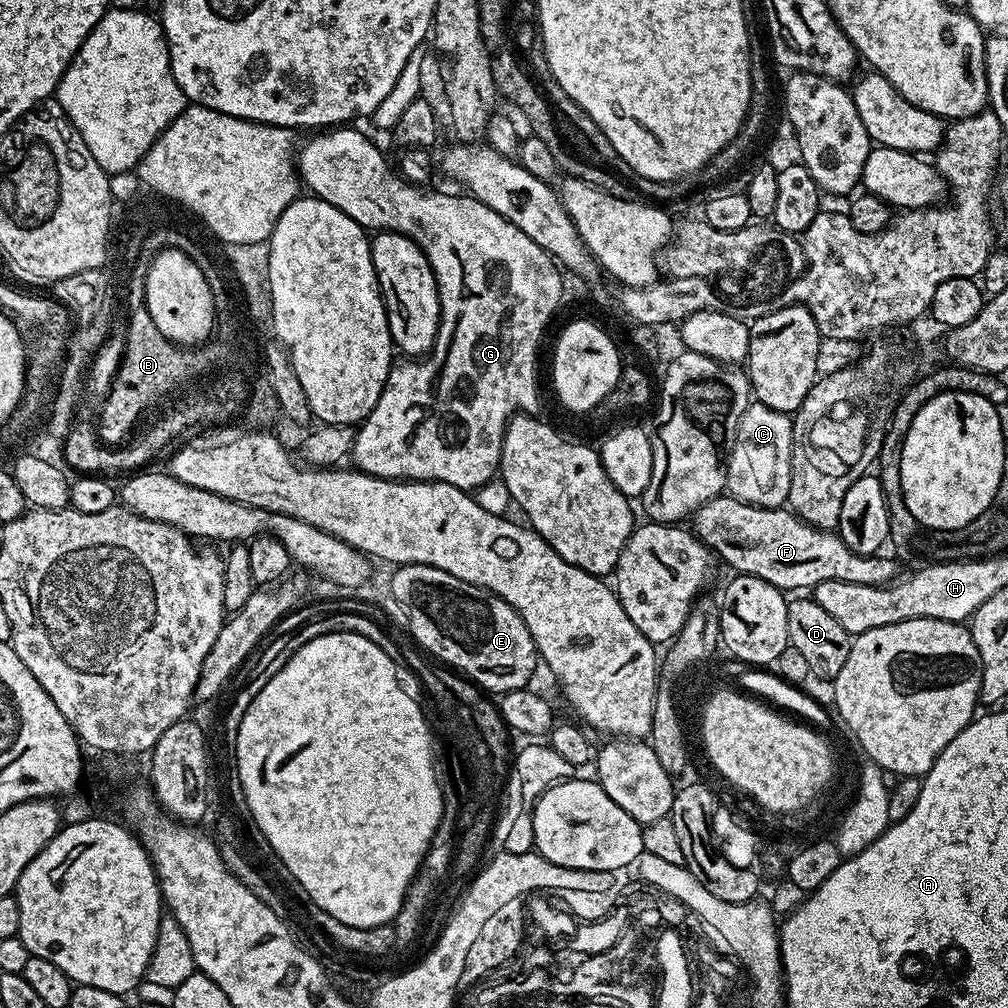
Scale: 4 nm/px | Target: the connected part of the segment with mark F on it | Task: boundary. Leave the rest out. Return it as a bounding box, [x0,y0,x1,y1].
[690,494,901,590]

